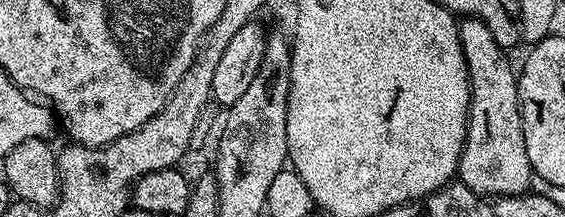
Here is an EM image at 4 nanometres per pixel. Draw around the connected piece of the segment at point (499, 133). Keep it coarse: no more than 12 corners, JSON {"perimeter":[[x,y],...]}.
{"perimeter":[[484,21],[458,36],[470,78],[457,178],[517,197],[535,178],[516,67]]}

